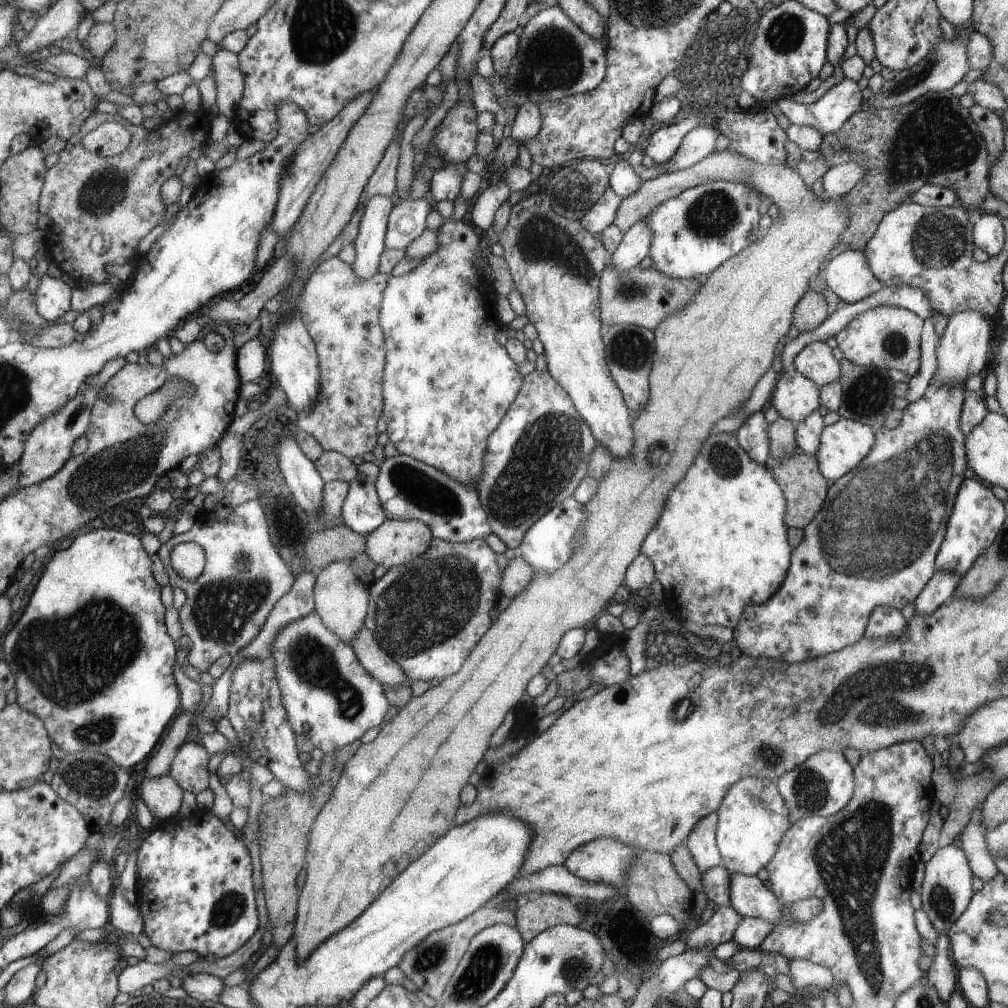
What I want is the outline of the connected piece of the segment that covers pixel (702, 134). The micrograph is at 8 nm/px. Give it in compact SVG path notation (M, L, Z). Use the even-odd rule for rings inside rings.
M700 124L685 134L680 148L668 161L658 163L656 167L659 166L666 173L670 173L700 162L705 156L715 151L717 138L720 134L716 128Z

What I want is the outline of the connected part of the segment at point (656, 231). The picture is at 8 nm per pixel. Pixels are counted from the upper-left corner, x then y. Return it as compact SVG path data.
M722 179L693 186L665 200L644 218L652 231L652 266L677 279L709 275L760 237L758 204L760 198L754 189Z

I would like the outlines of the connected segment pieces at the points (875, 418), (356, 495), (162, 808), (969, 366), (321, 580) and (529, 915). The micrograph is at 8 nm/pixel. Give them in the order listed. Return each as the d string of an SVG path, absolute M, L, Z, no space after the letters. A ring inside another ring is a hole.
M843 358L841 363L841 376L839 378L843 395L841 406L837 412L842 419L852 419L856 422L871 426L875 429L882 427L890 411L894 410L895 382L888 375L888 371L873 367L854 364L850 359Z
M364 461L357 466L358 476L349 482L341 518L354 532L369 535L387 518L377 491L377 476L380 466Z
M169 774L155 779L146 777L137 791L155 816L157 824L179 818L182 794L183 790Z
M962 311L961 313L953 314L949 323L946 325L943 334L937 342L937 369L935 372L941 375L941 378L950 385L964 385L966 378L970 374L978 374L983 372L982 368L988 364L988 342L992 338L992 330L990 330L990 324L986 322L984 315L978 314L978 311Z
M334 561L327 567L324 567L319 573L315 582L314 589L315 611L321 615L322 622L334 631L345 643L351 642L363 627L367 610L369 607L369 585L360 580L359 576L353 571L353 568L346 561Z
M541 893L526 897L514 912L517 930L526 942L533 940L543 930L568 923L579 926L581 914L575 901L566 895Z

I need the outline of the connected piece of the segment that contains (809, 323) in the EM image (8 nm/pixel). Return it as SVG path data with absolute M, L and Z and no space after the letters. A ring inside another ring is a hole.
M813 289L808 290L805 296L798 301L794 313L794 324L800 332L816 329L828 318L828 308L822 293Z

